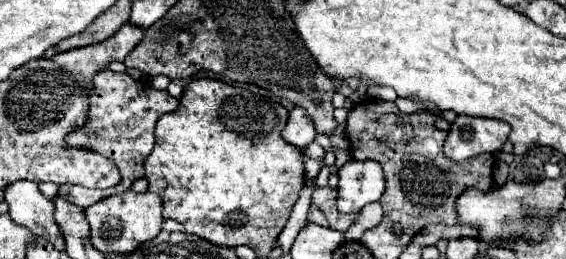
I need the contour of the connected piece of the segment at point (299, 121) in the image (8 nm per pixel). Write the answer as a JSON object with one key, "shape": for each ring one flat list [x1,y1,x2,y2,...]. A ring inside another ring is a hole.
{"shape":[[294,106,294,110,290,112,288,124,286,124,282,136,288,144,292,144,296,148,304,148,314,140,316,130,312,126,312,118,302,106]]}

